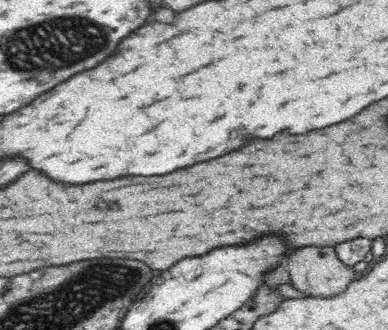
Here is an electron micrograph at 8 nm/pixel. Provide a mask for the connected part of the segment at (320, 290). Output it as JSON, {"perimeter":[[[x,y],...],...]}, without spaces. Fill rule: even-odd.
{"perimeter":[[[333,247],[300,248],[290,260],[291,286],[308,297],[336,296],[359,275],[337,257]]]}

